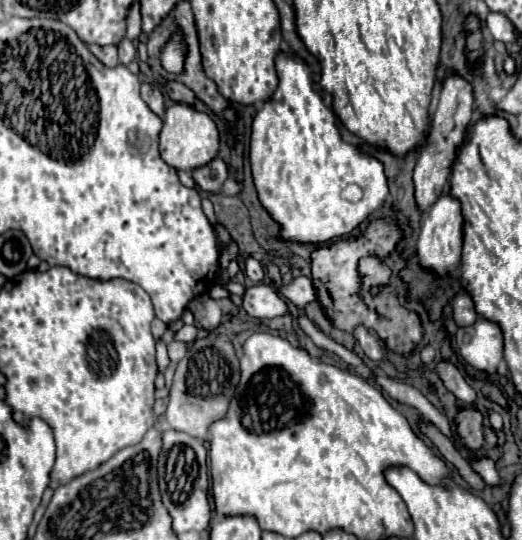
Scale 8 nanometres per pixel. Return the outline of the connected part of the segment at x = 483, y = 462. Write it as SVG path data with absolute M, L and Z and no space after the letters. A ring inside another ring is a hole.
M476 457L476 459L472 459L472 467L486 479L486 483L490 487L500 487L502 485L502 479L500 479L500 475L498 475L496 465L494 465L492 459L488 459L488 457Z

